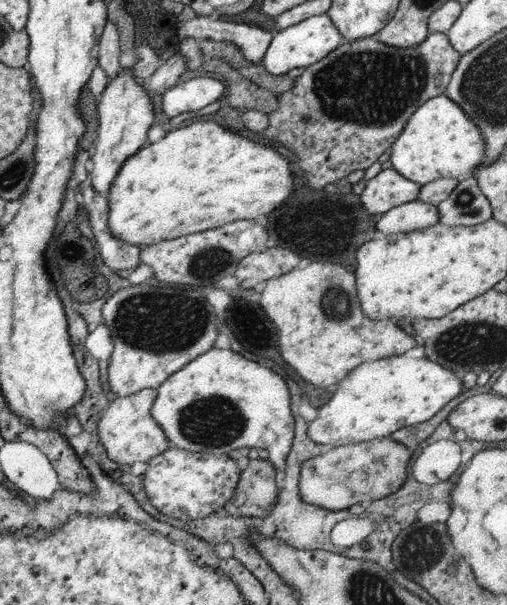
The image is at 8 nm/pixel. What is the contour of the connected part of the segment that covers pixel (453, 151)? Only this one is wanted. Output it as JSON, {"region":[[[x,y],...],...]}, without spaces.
{"region":[[[442,95],[419,105],[387,152],[394,171],[413,183],[425,185],[436,179],[461,181],[475,176],[473,171],[485,156],[485,142],[460,106]]]}

